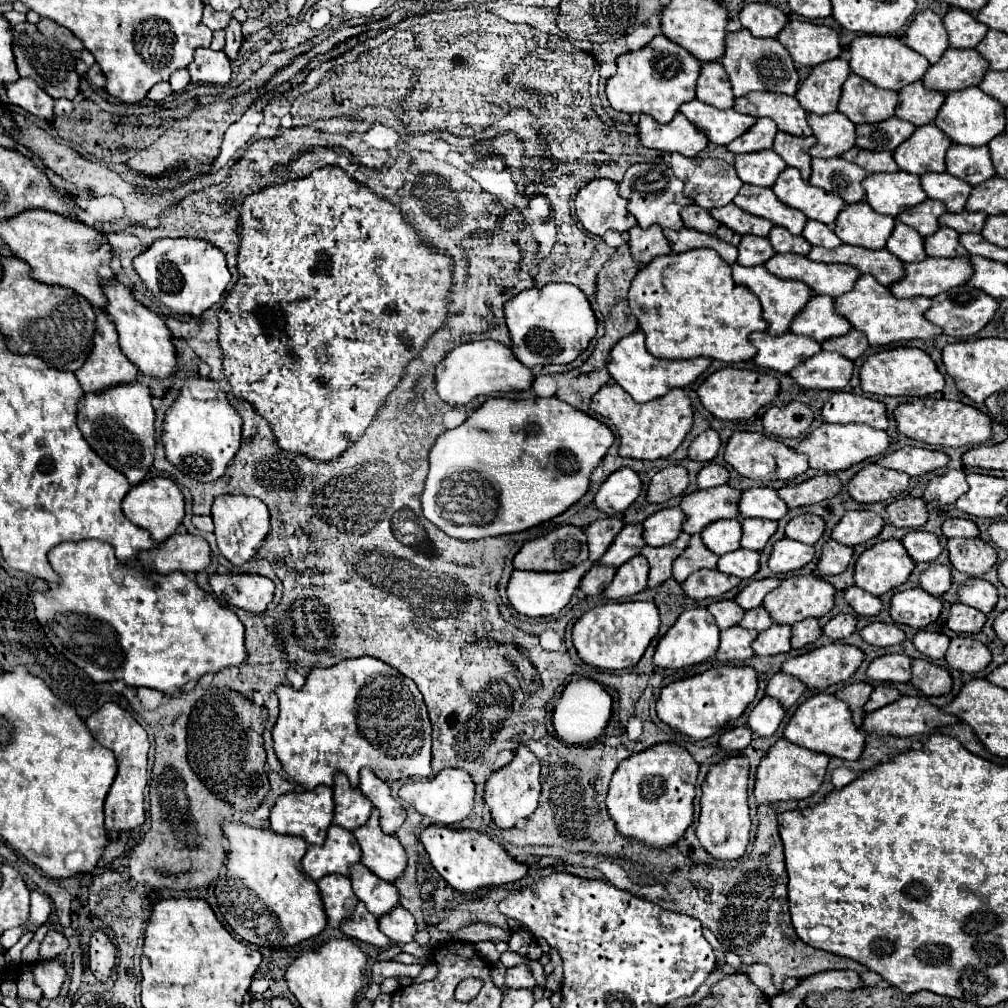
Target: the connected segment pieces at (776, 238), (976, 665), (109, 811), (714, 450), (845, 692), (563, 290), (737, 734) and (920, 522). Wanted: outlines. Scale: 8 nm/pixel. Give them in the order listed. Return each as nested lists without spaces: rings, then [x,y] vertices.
[[[774,226],[770,230],[770,236],[768,236],[770,244],[774,246],[776,252],[794,252],[794,254],[802,254],[806,256],[810,250],[812,250],[812,244],[808,244],[802,236],[794,236],[790,234],[786,228],[782,226]]]
[[[954,636],[946,652],[946,662],[950,668],[962,672],[980,672],[992,662],[992,654],[982,642],[974,638]]]
[[[108,702],[104,704],[98,712],[94,712],[88,720],[86,726],[90,728],[92,736],[106,748],[110,748],[118,760],[118,774],[114,778],[114,784],[106,796],[104,804],[104,814],[106,814],[106,830],[108,834],[112,832],[132,832],[134,828],[142,826],[146,816],[144,816],[144,788],[148,782],[146,776],[146,754],[150,748],[150,740],[146,730],[118,704]]]
[[[704,430],[688,448],[688,456],[696,462],[710,462],[720,450],[720,436],[716,430]]]
[[[858,682],[858,684],[848,684],[844,686],[842,690],[836,692],[836,696],[844,702],[848,702],[850,706],[850,712],[852,712],[852,718],[854,718],[854,724],[860,728],[862,722],[864,722],[864,704],[868,702],[870,694],[872,694],[874,686],[868,684],[868,682]]]
[[[544,284],[542,288],[530,288],[520,292],[516,298],[504,304],[506,314],[506,326],[510,330],[510,338],[514,344],[516,358],[528,366],[546,366],[546,364],[568,364],[578,358],[580,352],[584,352],[590,344],[590,340],[596,336],[596,316],[594,310],[582,290],[572,284]]]
[[[748,726],[732,728],[732,730],[728,730],[728,732],[720,738],[720,746],[722,746],[724,750],[730,750],[730,752],[744,750],[750,742],[752,742],[752,732],[750,732]]]
[[[902,498],[888,506],[888,522],[896,528],[910,528],[918,530],[926,524],[926,504],[922,498]]]

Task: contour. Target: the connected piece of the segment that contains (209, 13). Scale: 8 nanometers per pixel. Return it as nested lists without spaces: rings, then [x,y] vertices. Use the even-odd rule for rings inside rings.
[[[204,6],[204,16],[202,16],[202,24],[208,26],[210,30],[224,30],[228,26],[228,22],[232,20],[230,14],[226,12],[218,12],[218,10],[212,10],[212,6]]]

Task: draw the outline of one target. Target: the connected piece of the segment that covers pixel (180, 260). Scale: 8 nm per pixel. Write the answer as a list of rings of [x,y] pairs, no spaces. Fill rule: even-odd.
[[[162,238],[134,258],[134,268],[164,306],[190,316],[200,316],[216,304],[230,282],[224,252],[202,238]]]

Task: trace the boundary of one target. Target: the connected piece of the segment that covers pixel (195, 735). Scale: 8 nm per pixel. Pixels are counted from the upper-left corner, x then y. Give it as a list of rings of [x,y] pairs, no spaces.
[[[210,688],[194,706],[188,720],[188,758],[190,768],[212,788],[228,788],[230,802],[238,810],[256,810],[262,798],[268,794],[268,778],[264,772],[266,750],[262,746],[264,722],[268,720],[268,710],[256,706],[252,700],[244,698],[240,692],[222,688]]]

